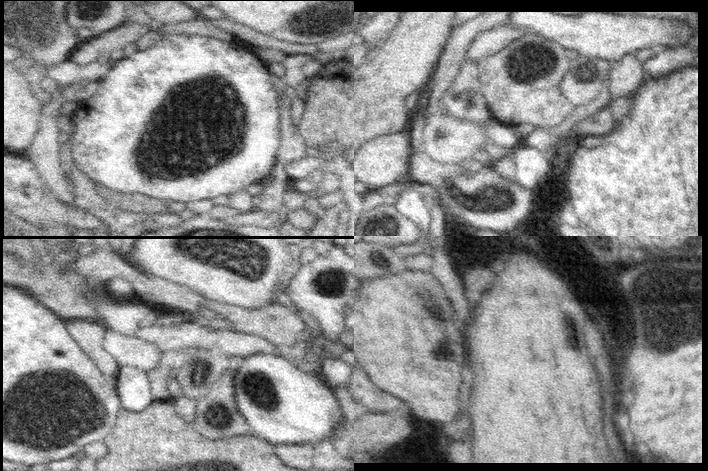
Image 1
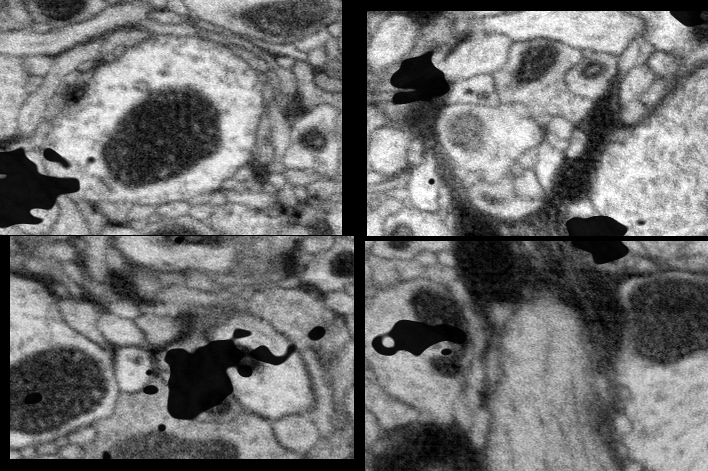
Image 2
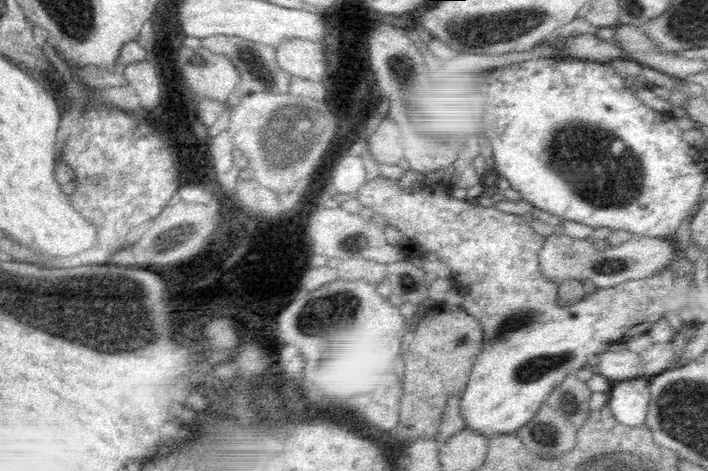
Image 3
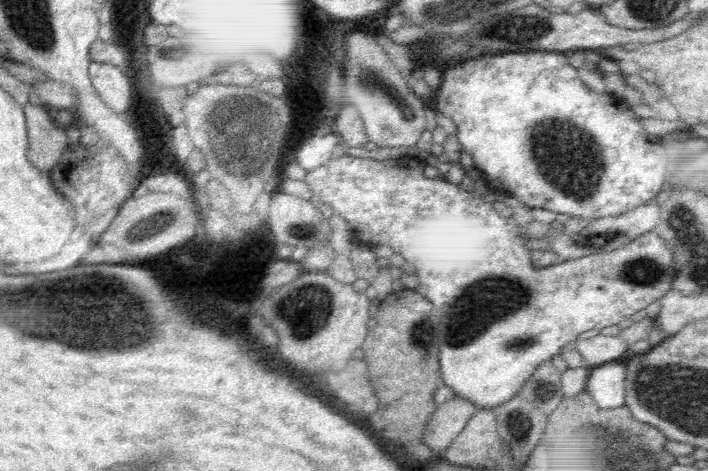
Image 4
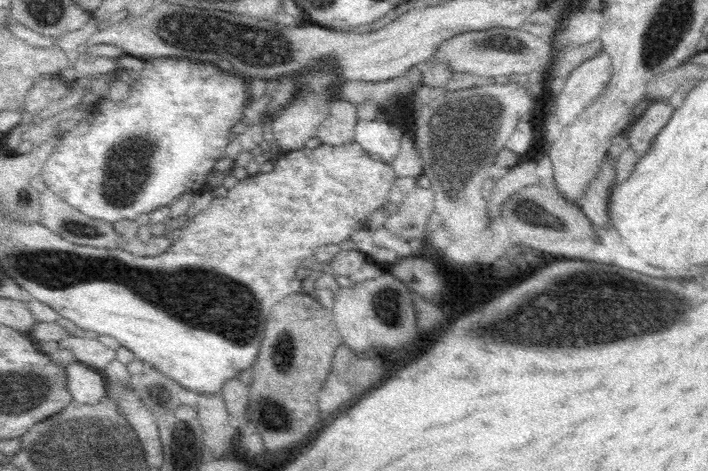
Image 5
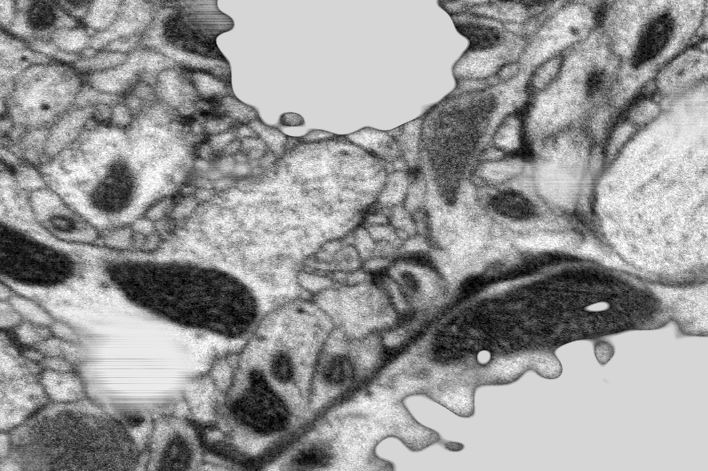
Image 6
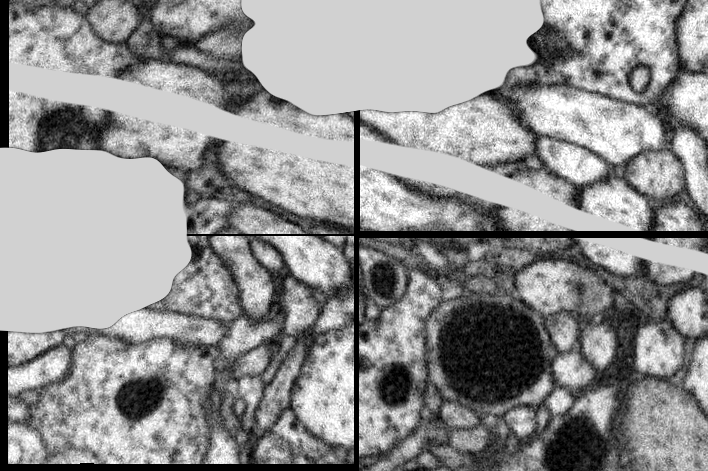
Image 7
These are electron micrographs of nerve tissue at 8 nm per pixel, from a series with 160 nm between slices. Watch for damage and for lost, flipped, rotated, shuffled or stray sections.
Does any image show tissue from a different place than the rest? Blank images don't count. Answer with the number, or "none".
7

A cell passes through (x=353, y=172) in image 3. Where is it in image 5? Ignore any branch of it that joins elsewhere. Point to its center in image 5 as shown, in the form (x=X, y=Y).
(x=375, y=137)

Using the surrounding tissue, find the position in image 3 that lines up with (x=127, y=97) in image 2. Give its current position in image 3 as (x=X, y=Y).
(x=613, y=116)

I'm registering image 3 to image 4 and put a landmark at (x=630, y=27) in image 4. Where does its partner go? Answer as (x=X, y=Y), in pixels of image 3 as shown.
(x=679, y=48)

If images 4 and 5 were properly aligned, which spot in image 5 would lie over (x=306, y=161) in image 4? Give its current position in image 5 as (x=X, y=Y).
(x=401, y=161)

